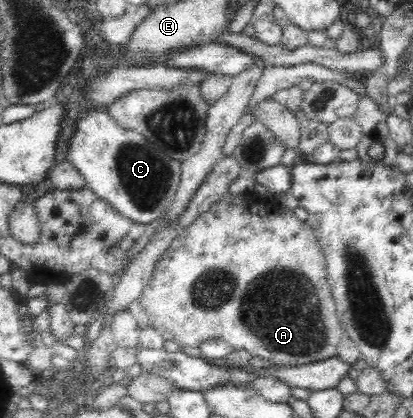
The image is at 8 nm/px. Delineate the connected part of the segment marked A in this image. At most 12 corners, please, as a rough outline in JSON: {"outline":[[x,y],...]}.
{"outline":[[228,192],[139,300],[283,367],[345,336],[311,227]]}

